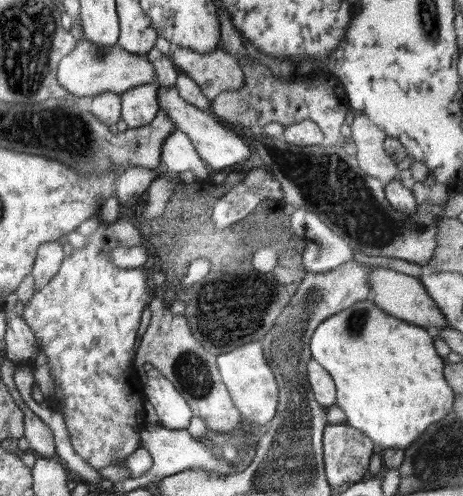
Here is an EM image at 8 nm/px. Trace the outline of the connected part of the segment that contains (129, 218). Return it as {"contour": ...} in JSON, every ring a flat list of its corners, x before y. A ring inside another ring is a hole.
{"contour":[[121,208,115,221,100,219,95,233,86,238,87,244,81,249,73,248,71,255,63,258,55,276,39,290,35,290,29,304,24,305,21,316,34,334,37,356,45,353,53,384,65,396,63,405,58,404,56,408,65,421,69,441,75,453,98,471,121,463,127,459,127,455,139,448,141,429,147,424,144,375,134,368,132,359,141,313,152,299,153,287,147,283,149,272,144,266,123,269,113,266,113,260,109,258,110,251,115,247,131,247,143,243,144,237,134,214]]}

